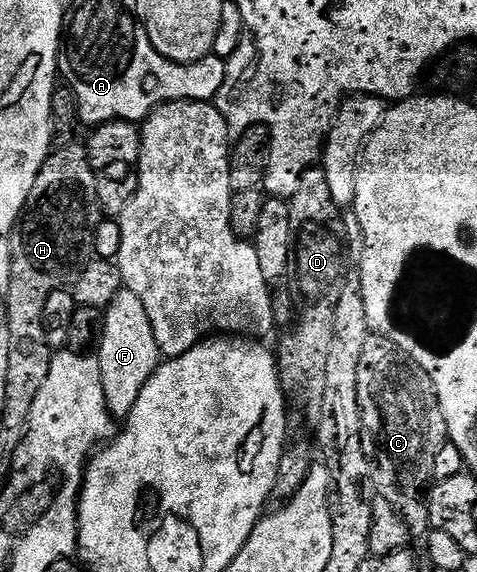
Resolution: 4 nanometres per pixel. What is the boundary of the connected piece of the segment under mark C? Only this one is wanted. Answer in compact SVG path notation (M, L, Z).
M373 334L365 342L361 366L357 366L357 398L361 406L363 453L371 467L370 487L379 491L376 492L378 499L389 502L403 515L412 541L426 541L428 532L432 531L425 497L433 480L433 462L437 462L441 446L449 442L445 414L441 414L437 390L423 366L413 362L413 358L409 358L409 354L405 354L397 342L389 342L389 338Z

